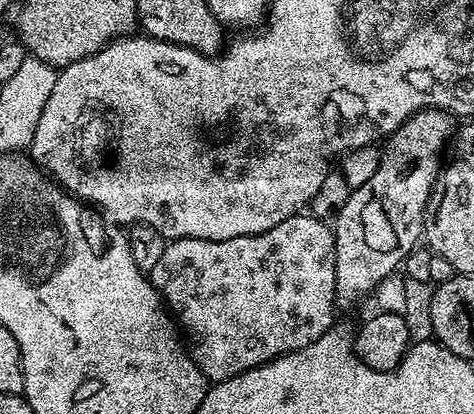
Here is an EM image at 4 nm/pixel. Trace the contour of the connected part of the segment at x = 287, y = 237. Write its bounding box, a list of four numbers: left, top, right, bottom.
[149,212,337,384]

